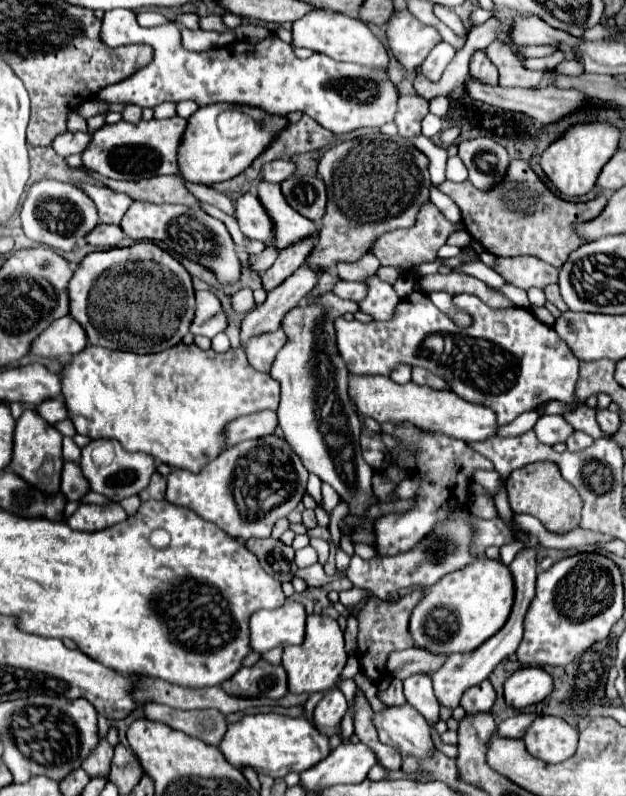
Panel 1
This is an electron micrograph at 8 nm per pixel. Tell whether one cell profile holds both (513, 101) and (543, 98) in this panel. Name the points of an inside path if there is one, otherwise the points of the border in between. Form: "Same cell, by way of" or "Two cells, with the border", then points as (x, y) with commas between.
Same cell, by way of (528, 100)

